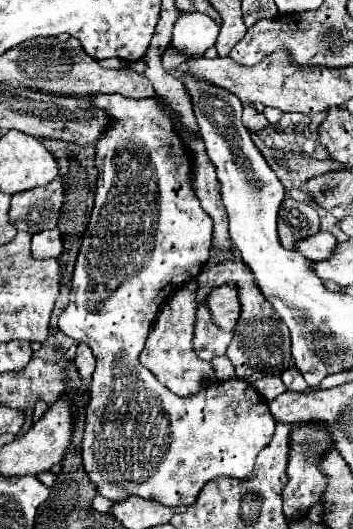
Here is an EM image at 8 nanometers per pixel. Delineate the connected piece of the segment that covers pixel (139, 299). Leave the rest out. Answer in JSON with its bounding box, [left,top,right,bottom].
[59,93,275,507]

